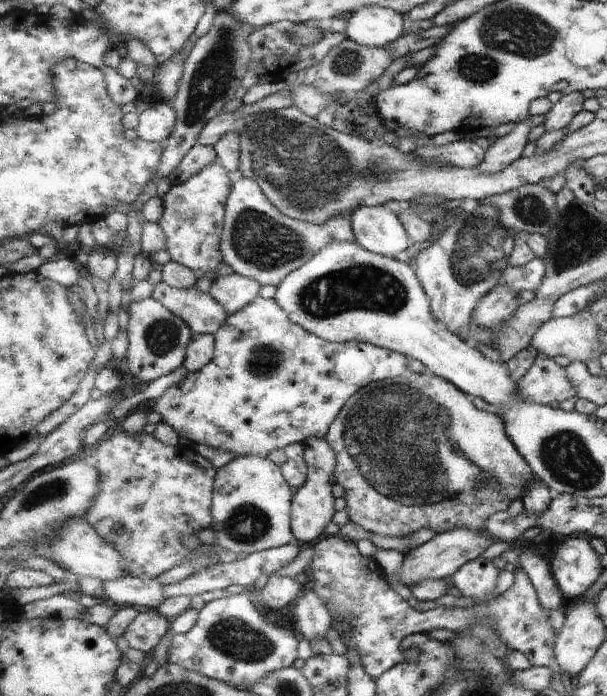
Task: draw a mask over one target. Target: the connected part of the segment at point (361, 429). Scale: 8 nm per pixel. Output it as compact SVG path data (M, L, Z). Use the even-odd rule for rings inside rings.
M409 372L403 377L395 377L394 379L385 379L371 383L369 386L363 387L357 394L354 394L347 401L347 404L342 408L342 412L338 414L336 421L331 425L330 432L327 433L326 439L331 443L332 449L334 450L338 460L336 471L334 472L334 478L335 482L339 483L345 489L344 500L346 501L347 505L344 509L348 512L352 522L359 524L359 526L366 529L367 531L375 532L381 536L395 536L395 538L400 538L400 536L409 536L409 534L412 534L416 530L421 530L421 528L429 528L434 530L436 533L442 533L461 527L473 529L476 531L485 531L490 516L493 516L495 513L501 511L509 510L509 504L513 502L513 499L518 498L521 500L525 496L525 493L527 492L530 484L539 478L535 476L532 468L530 467L530 464L526 461L526 458L522 457L522 454L518 451L516 444L510 439L510 436L506 431L506 424L503 422L502 418L494 413L487 413L477 410L477 408L473 406L471 397L472 396L468 395L467 393L464 393L458 386L455 386L455 383L449 382L449 380L440 377L435 373L421 374Z

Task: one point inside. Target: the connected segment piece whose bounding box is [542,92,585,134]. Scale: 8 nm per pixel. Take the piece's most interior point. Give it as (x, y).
(564, 109)

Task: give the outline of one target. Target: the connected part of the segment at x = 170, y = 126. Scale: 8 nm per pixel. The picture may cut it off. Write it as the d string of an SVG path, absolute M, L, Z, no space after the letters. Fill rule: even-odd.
M159 99L155 105L140 114L140 125L137 127L139 139L148 143L163 144L175 130L178 116L169 102Z

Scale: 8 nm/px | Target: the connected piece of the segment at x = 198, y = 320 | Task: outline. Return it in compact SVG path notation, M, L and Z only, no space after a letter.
M161 281L154 286L151 296L185 320L197 335L218 334L231 316L209 292L203 293L196 287L176 289Z

